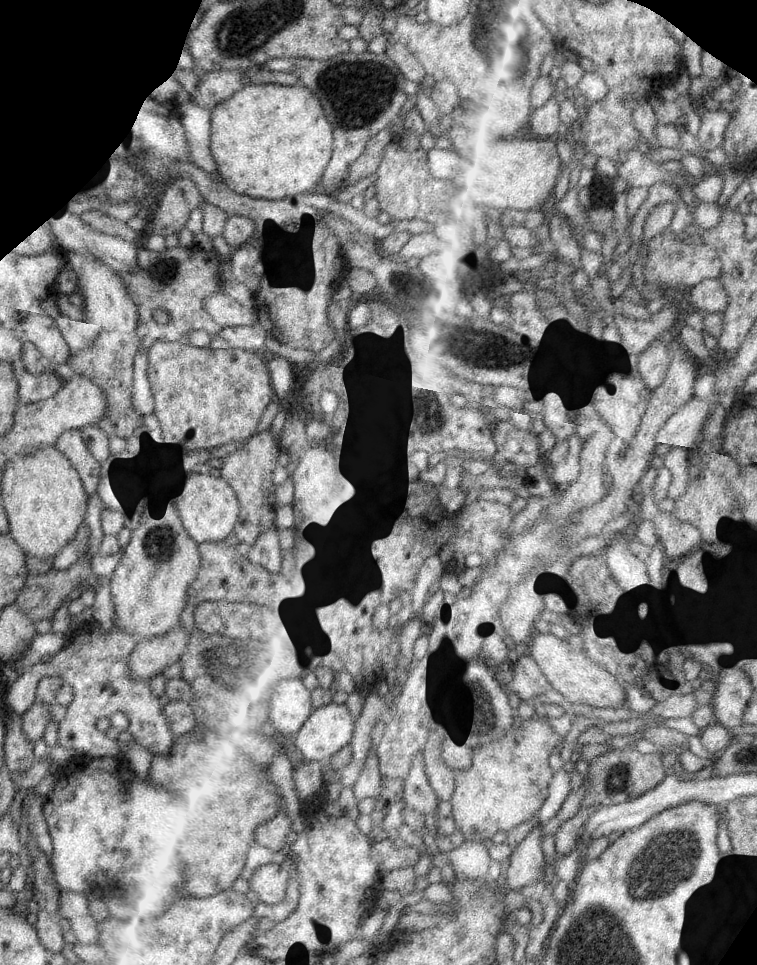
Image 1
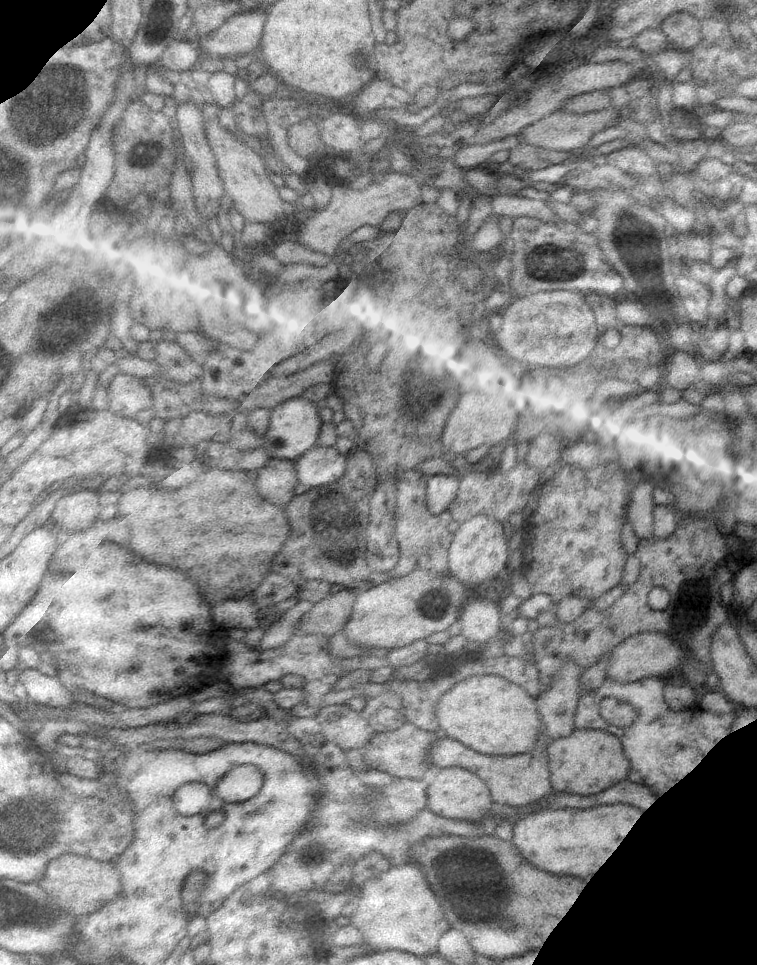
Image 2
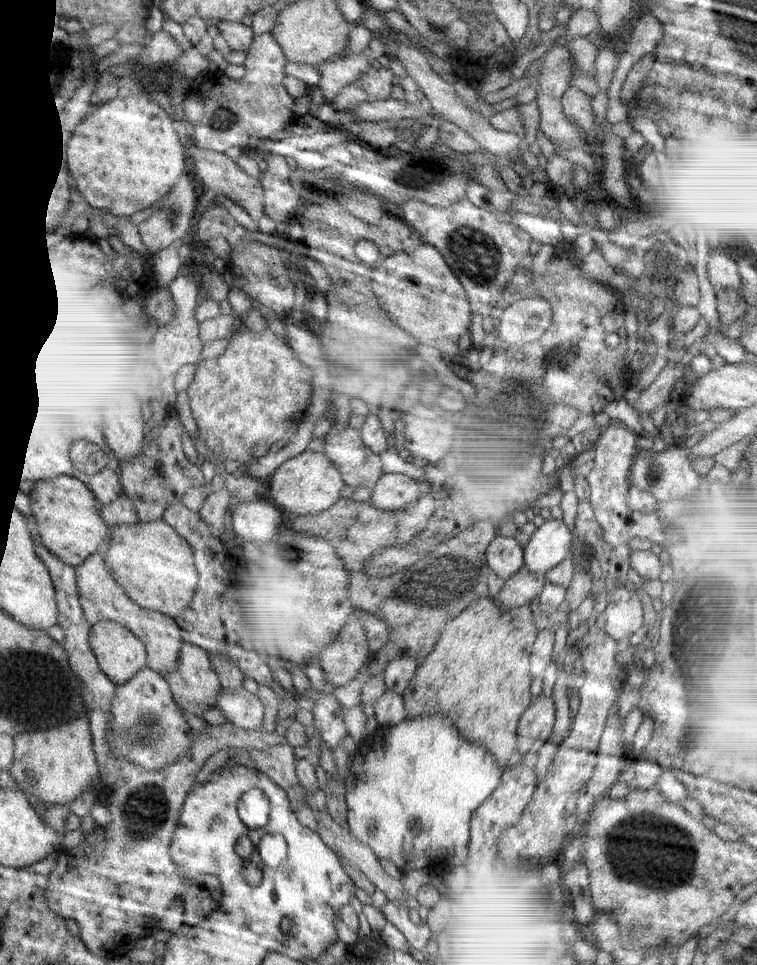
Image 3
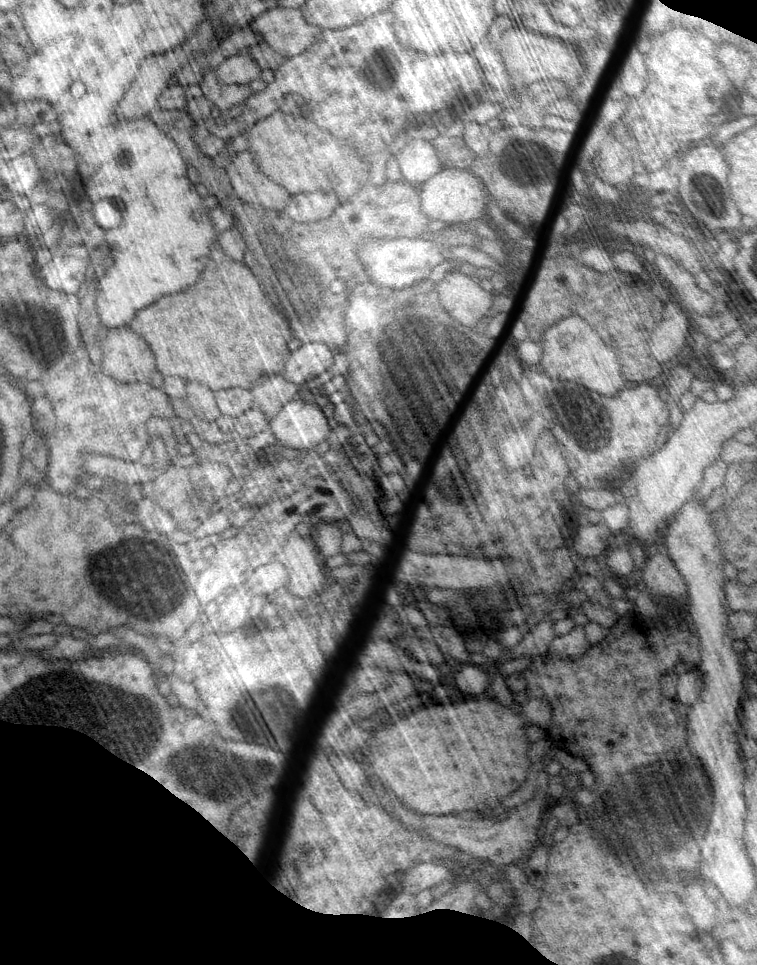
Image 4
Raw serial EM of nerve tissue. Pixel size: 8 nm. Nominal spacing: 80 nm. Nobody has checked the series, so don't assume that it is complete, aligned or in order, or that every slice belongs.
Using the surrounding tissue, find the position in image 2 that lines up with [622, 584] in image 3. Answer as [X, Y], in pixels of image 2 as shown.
[162, 385]

